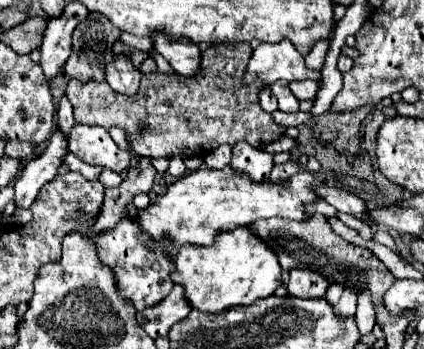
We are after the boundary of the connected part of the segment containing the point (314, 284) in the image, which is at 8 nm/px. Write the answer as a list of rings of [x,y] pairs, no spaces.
[[[306,269],[290,271],[288,293],[292,297],[302,297],[302,299],[324,297],[326,289],[328,289],[328,281],[326,281],[326,277],[322,277],[318,273],[306,273]]]

